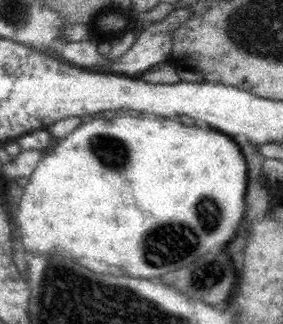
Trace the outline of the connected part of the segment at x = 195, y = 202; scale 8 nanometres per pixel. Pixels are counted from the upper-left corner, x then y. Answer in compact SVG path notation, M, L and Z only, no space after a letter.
M117 118L117 120L91 120L87 124L80 124L69 132L69 136L62 137L47 154L43 154L36 169L28 178L28 183L23 188L23 198L19 203L19 212L16 212L20 238L25 252L61 252L63 256L69 256L69 260L77 260L79 264L85 264L91 272L125 272L125 276L149 276L159 278L167 272L173 272L193 264L197 258L211 252L217 244L225 246L235 238L237 228L243 223L245 212L246 188L248 185L248 166L243 153L237 143L225 134L219 132L203 132L193 126L179 126L179 123L171 122L171 118Z

